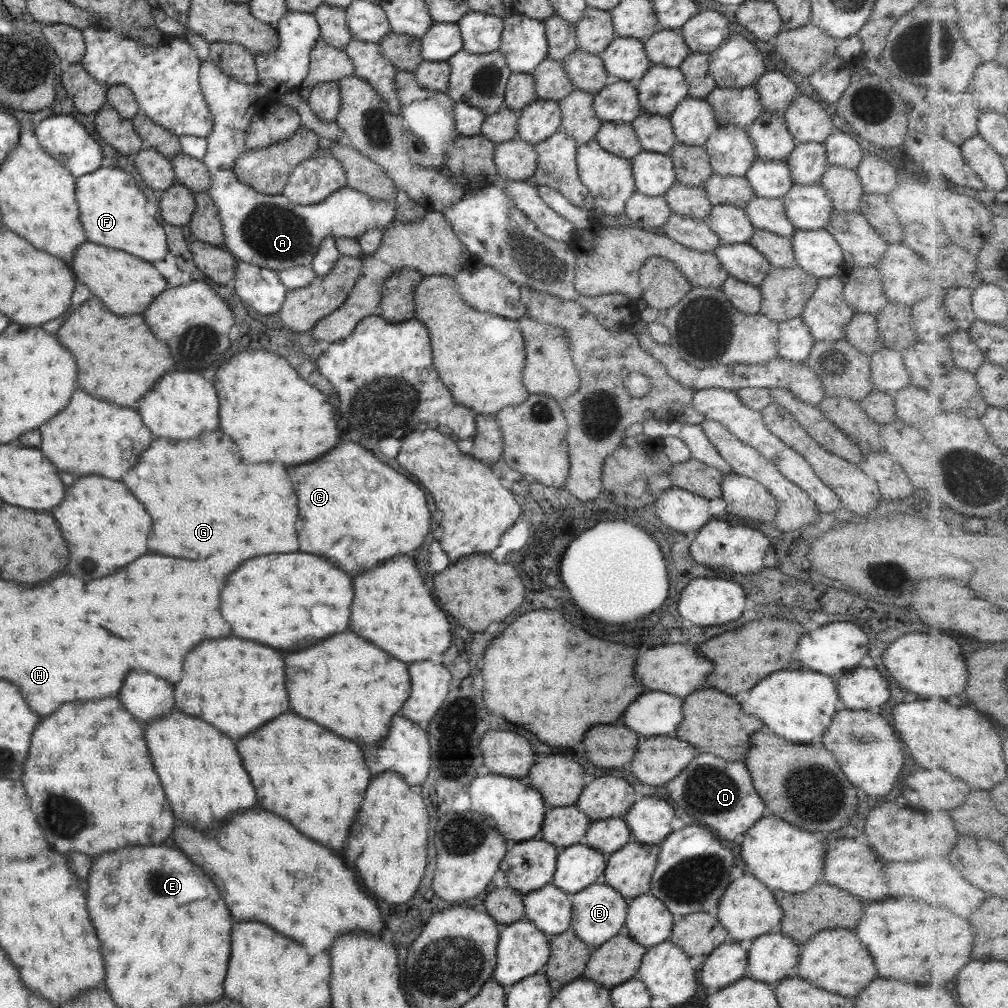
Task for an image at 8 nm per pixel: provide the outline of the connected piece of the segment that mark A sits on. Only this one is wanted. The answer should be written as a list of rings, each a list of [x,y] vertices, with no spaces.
[[[209,60],[200,63],[198,83],[213,119],[201,160],[211,180],[207,191],[221,220],[222,247],[236,260],[276,272],[294,266],[309,266],[323,239],[345,237],[355,242],[369,228],[385,230],[394,220],[397,199],[371,199],[369,195],[346,186],[325,196],[317,204],[303,206],[291,202],[282,194],[259,194],[249,185],[238,181],[233,165],[246,148],[245,131],[262,101],[255,96],[253,84],[241,84],[221,72]]]

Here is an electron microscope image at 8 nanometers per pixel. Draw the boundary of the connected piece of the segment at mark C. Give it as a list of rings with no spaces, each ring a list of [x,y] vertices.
[[[345,442],[311,464],[289,466],[287,476],[297,494],[299,552],[339,562],[337,568],[347,576],[357,576],[391,556],[421,546],[429,532],[429,508],[423,490],[381,464],[359,444]]]

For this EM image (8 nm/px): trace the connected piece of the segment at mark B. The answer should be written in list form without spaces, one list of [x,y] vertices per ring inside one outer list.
[[[607,883],[589,884],[588,887],[582,888],[579,892],[569,895],[569,899],[571,904],[570,930],[588,947],[598,947],[612,936],[617,935],[617,932],[623,928],[627,900]]]

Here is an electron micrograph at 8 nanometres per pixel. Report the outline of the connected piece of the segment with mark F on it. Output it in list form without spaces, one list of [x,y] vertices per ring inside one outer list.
[[[100,166],[89,174],[75,178],[75,200],[87,242],[123,250],[149,262],[163,260],[167,254],[161,226],[145,211],[145,196],[136,186],[135,179],[119,167]]]

